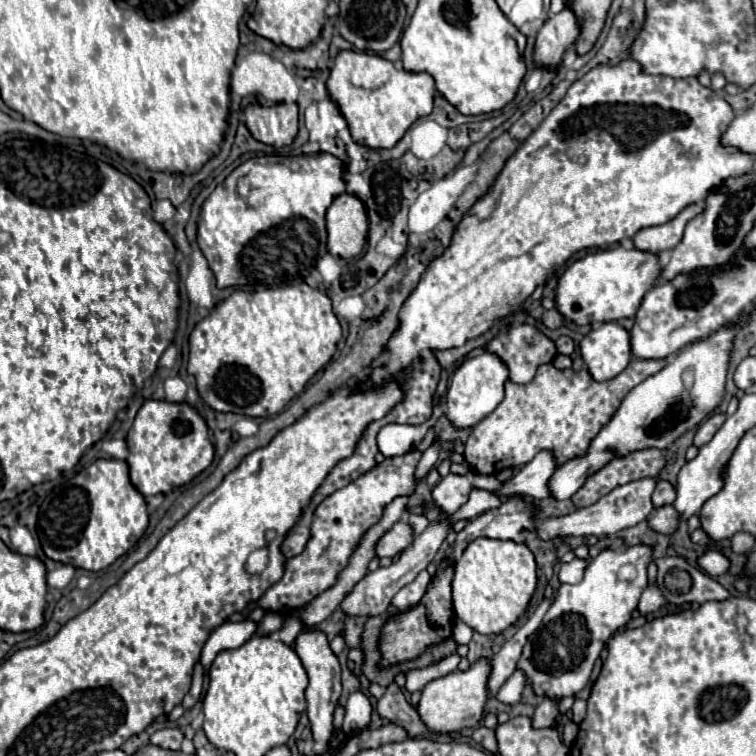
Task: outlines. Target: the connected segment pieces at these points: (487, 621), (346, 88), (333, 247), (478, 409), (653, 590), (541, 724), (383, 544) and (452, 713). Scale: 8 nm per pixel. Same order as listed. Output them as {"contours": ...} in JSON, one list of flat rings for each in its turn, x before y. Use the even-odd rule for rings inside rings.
{"contours":[[[476,538,456,562,452,600,456,616,480,634,496,634,512,626,528,608,536,590,536,562,526,544]],[[354,50,338,52,326,88,328,96,338,104,346,118,352,140,368,148,392,148,412,122,432,112,436,90,430,74,406,72,378,54]],[[340,194,326,214,328,252,350,260,358,256,366,244,368,220,360,198,354,194]],[[480,354,466,360,452,376,452,384,446,394,446,418,458,430,472,428,484,420,504,398,504,382,508,380,508,368,494,354]],[[654,584,654,586,646,586,646,590,642,592,638,610,640,610,640,614,648,614,648,612,656,612,662,604,664,604,664,598,662,598,658,586]],[[544,698,544,702,540,702,532,714,532,728,548,728,558,716,558,704]],[[396,522,376,544,376,558,400,556,412,544,412,528,406,522]],[[478,660,466,672,452,672,444,678,432,680,422,690,422,698,416,708,424,726,436,734,450,734,450,732,458,732,458,730,476,726,480,722,480,718,484,714,484,706,488,702,488,690,486,690,488,674,490,674,488,662]]]}

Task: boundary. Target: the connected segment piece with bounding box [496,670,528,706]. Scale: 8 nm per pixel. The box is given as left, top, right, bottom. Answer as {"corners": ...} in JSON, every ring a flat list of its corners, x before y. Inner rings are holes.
{"corners":[[516,670,508,680,506,680,506,684,500,688,500,692,498,692,498,700,502,702,502,704,508,704,508,706,514,706,518,700,520,700,520,696,522,696,522,690,524,690,524,686,526,686,526,676,524,676,524,672,520,672,520,670]]}

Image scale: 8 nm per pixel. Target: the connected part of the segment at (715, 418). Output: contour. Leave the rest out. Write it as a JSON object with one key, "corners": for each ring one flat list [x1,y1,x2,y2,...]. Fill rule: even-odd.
{"corners":[[722,412,722,414,712,414,700,428,698,428,698,432,696,432,696,436,694,436,694,446,704,446,706,442,710,442,712,440,712,436,716,434,716,430,724,424,724,420,726,420,726,412]]}

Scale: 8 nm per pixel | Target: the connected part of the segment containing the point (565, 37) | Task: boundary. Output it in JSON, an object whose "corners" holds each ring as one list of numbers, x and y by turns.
{"corners":[[566,6,558,14,550,14,536,36,534,46,536,64,556,68,562,62,562,54,566,52,566,48,574,44,578,34,580,34,578,20,570,6]]}

